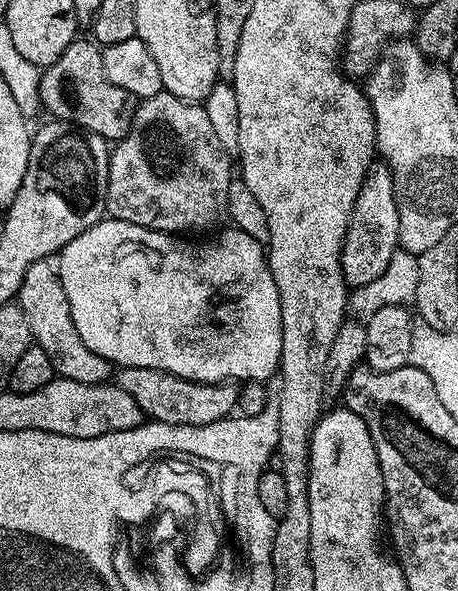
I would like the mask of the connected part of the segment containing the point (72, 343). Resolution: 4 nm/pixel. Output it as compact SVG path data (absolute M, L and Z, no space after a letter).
M42 259L29 265L23 284L19 287L17 302L25 313L25 321L29 321L34 346L49 353L49 361L53 361L56 376L82 383L105 383L112 378L111 362L93 353L93 349L81 341L81 333L77 333L73 325L69 301L59 280L56 264L51 259Z

